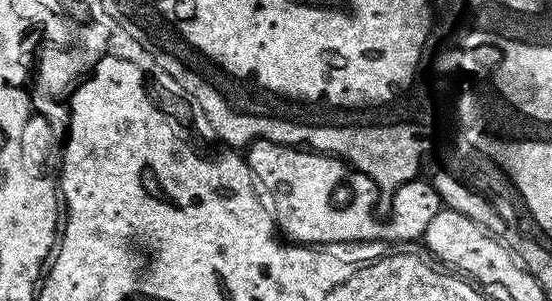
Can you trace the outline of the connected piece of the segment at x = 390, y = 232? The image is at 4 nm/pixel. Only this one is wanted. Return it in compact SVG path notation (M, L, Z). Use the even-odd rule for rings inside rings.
M257 139L253 143L257 146L257 167L249 167L249 169L255 169L252 176L256 186L260 188L267 200L276 230L294 244L388 243L392 245L406 243L411 241L412 236L424 236L431 228L435 213L443 209L436 187L432 182L424 183L424 178L418 177L392 188L393 203L384 207L382 188L362 171L350 170L340 159L308 149L287 147L284 143L272 143L266 139Z

